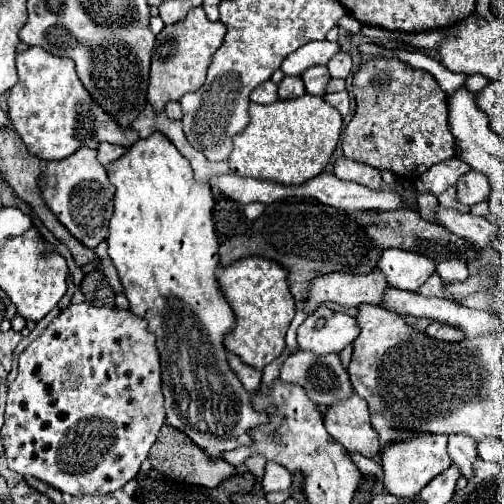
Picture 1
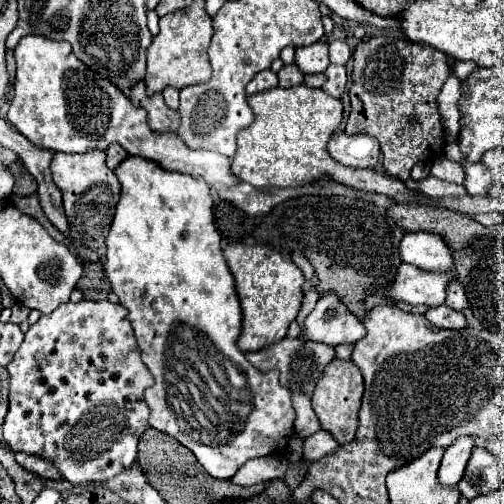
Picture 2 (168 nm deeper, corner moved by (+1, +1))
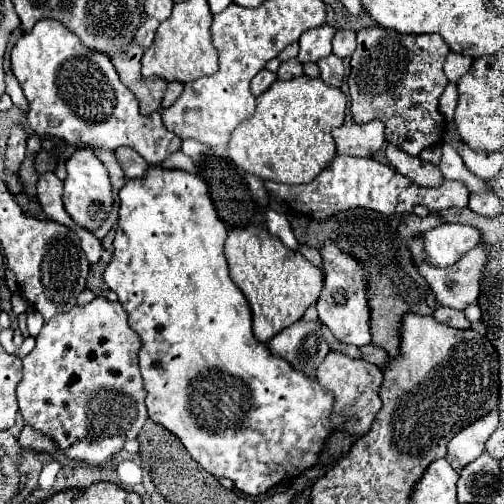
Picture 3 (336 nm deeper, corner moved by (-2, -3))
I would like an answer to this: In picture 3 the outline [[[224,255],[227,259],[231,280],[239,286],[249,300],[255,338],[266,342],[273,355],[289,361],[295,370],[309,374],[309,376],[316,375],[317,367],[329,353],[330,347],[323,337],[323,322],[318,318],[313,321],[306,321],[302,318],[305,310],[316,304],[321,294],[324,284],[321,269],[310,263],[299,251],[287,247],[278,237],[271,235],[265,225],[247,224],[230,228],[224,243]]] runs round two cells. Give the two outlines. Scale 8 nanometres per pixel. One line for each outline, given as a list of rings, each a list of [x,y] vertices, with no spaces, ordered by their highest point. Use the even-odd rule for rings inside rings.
[[[258,224],[232,227],[224,243],[231,280],[249,300],[253,318],[253,333],[259,341],[268,343],[279,331],[302,319],[311,305],[316,304],[324,284],[319,267],[310,263],[299,251],[287,247]]]
[[[298,319],[267,343],[271,353],[283,357],[297,371],[316,375],[317,367],[330,351],[323,337],[323,322]]]

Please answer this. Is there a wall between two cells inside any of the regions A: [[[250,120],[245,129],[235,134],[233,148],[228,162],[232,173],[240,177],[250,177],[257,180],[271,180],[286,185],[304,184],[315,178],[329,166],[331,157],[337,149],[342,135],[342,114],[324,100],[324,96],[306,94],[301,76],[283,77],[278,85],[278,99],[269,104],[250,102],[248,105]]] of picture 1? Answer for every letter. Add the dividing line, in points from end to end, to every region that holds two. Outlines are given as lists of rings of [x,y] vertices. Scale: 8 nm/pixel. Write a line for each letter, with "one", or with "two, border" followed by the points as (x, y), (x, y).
A: two, border (305, 93), (297, 97), (278, 99)

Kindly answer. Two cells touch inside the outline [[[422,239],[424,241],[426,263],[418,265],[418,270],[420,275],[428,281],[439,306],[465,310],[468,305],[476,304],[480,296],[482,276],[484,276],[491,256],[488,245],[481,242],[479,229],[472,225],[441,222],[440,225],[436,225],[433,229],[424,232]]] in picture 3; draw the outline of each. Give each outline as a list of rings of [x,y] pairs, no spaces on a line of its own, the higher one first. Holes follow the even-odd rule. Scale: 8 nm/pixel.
[[[441,222],[424,232],[426,263],[437,267],[454,265],[481,242],[481,232],[472,225]]]
[[[480,242],[474,249],[465,253],[465,256],[461,257],[461,260],[454,263],[454,265],[437,267],[429,265],[429,263],[423,263],[418,265],[418,270],[420,275],[428,281],[439,306],[465,310],[468,305],[478,302],[482,276],[484,276],[490,256],[491,250],[488,245]]]

